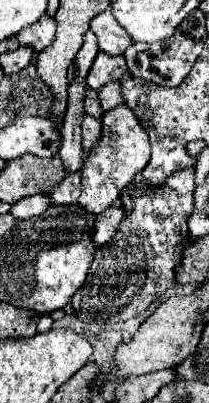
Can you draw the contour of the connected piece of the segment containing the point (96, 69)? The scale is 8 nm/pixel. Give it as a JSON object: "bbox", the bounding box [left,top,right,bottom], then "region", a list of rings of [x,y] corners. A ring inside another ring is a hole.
{"bbox":[87,52,127,92],"region":[[[99,52],[87,74],[87,86],[99,92],[103,84],[111,80],[119,80],[125,72],[127,72],[127,64],[123,56],[107,56],[105,52]]]}

